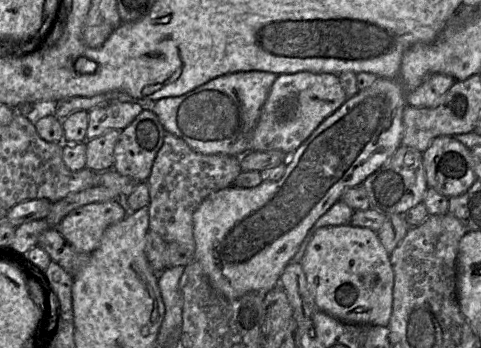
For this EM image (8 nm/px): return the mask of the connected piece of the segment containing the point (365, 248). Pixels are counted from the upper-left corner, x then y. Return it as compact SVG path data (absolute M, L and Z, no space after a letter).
M350 224L322 227L312 237L300 263L319 310L346 323L388 326L394 272L390 254L376 232Z

